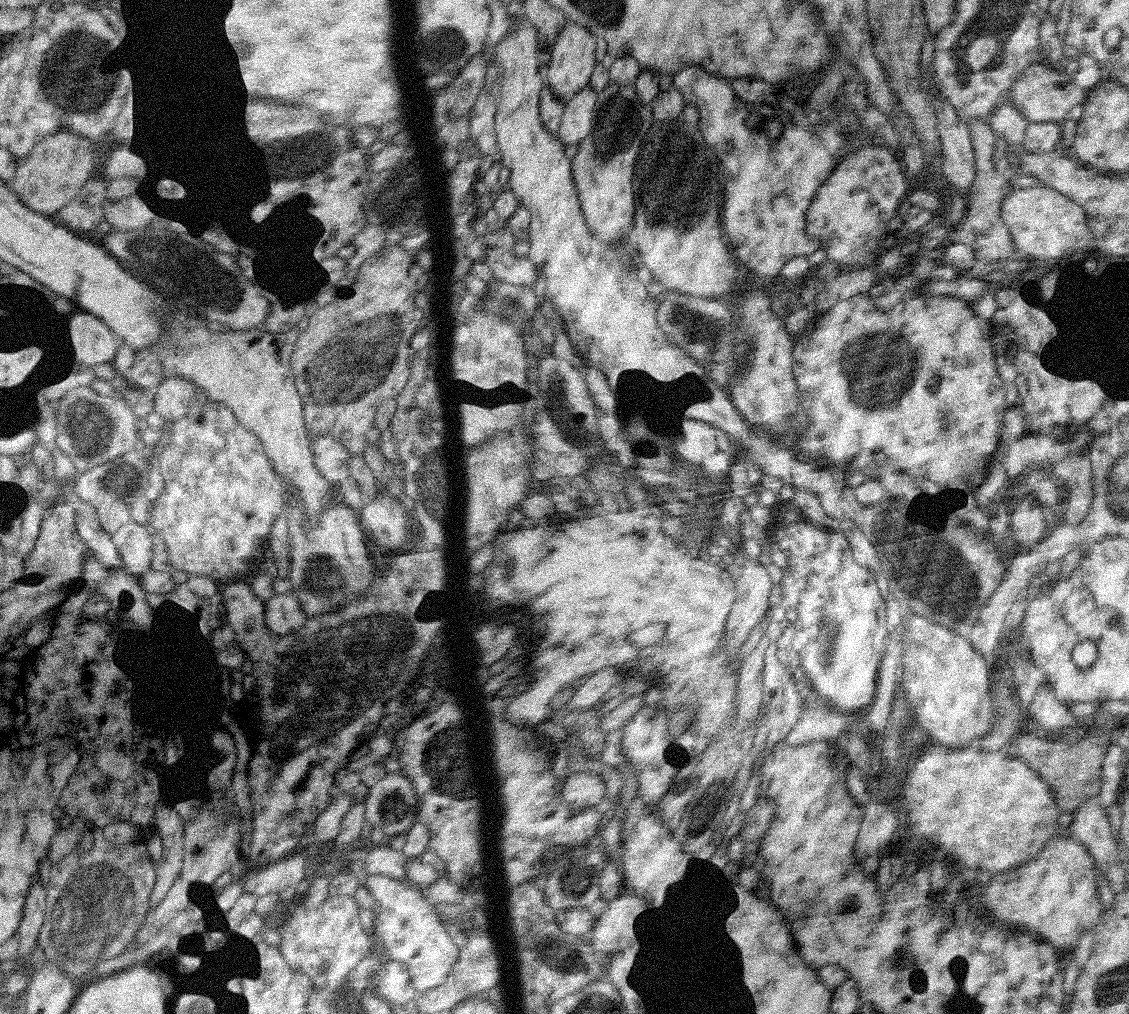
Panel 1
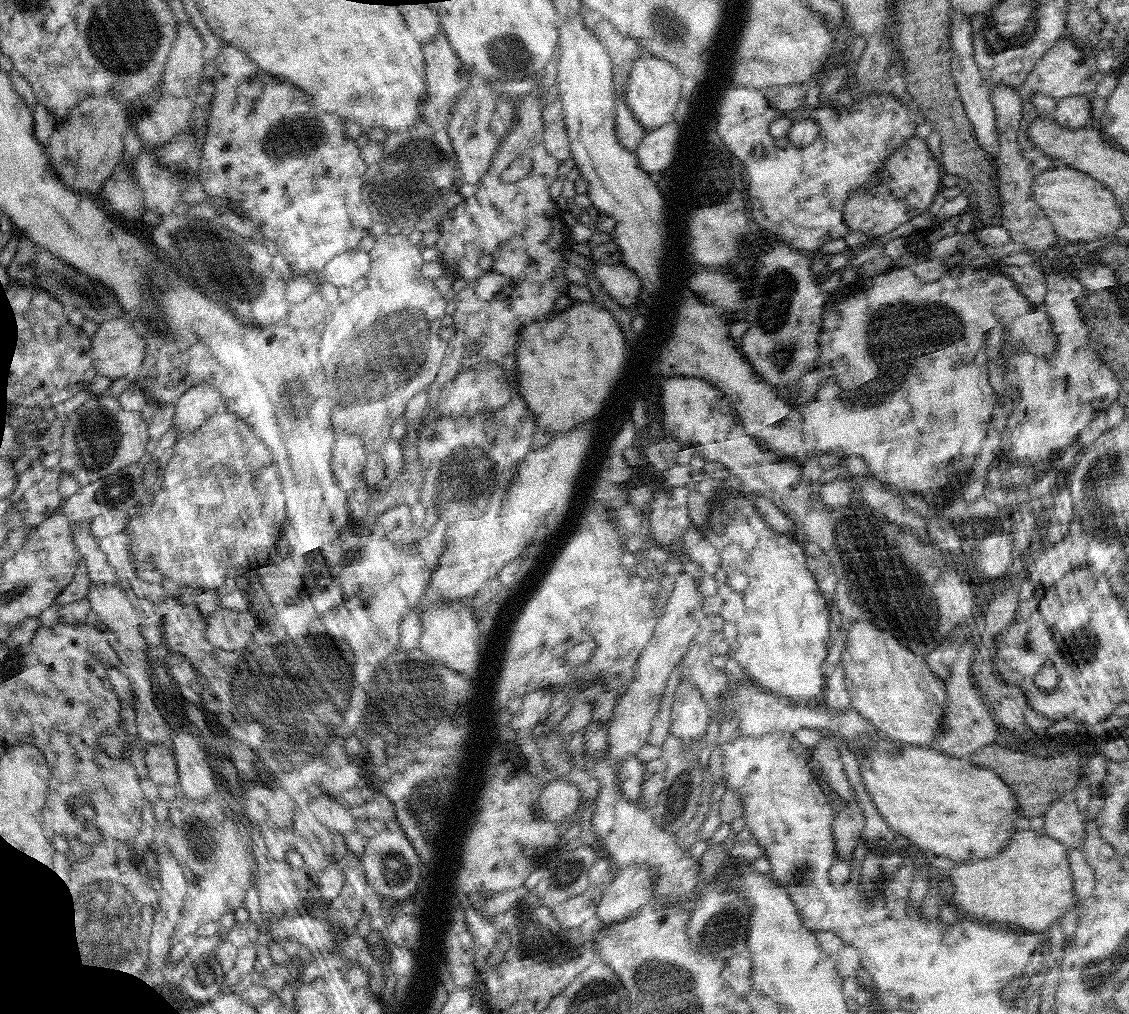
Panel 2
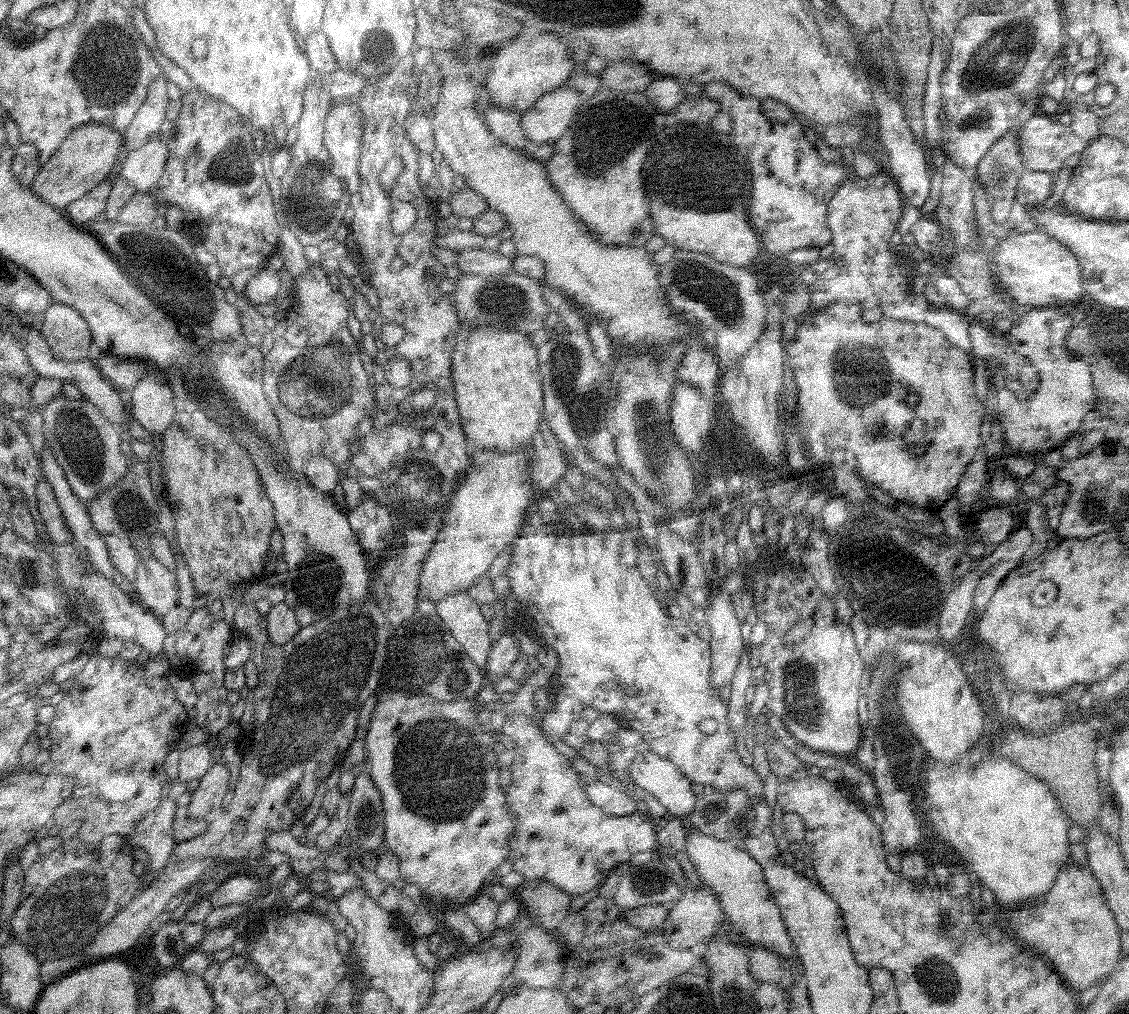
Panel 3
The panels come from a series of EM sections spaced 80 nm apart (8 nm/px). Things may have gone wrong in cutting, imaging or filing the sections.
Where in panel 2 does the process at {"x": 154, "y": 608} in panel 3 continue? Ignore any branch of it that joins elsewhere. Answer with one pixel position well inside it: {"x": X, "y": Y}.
{"x": 115, "y": 546}

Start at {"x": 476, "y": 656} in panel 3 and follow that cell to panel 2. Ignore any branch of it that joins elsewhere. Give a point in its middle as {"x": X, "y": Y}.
{"x": 450, "y": 632}

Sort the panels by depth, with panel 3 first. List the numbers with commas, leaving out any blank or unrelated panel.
3, 1, 2

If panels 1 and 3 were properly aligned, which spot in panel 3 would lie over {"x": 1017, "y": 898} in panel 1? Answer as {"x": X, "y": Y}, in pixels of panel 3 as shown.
{"x": 1029, "y": 926}

